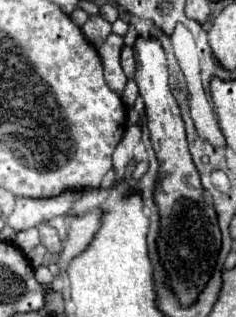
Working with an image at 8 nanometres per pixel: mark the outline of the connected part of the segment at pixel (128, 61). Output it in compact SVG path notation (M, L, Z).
M123 47L121 65L123 65L123 71L125 71L127 79L133 79L135 77L135 59L133 59L133 49L131 47Z

